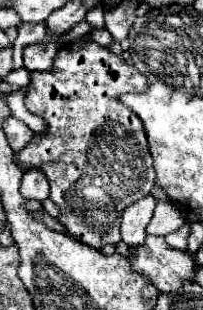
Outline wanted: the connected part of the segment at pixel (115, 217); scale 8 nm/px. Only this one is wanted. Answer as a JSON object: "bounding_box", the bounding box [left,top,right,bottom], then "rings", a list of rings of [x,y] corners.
{"bounding_box":[16,39,156,249],"rings":[[[78,39],[62,47],[50,71],[30,71],[30,85],[24,97],[26,109],[48,121],[46,137],[32,137],[32,141],[16,153],[22,167],[42,167],[50,181],[50,199],[60,207],[60,223],[78,241],[100,249],[102,245],[116,245],[120,241],[122,211],[134,201],[146,197],[156,183],[152,157],[146,143],[144,125],[134,111],[120,103],[124,93],[146,91],[148,81],[136,67],[128,65],[122,57],[114,55],[108,47],[90,39]]]}

